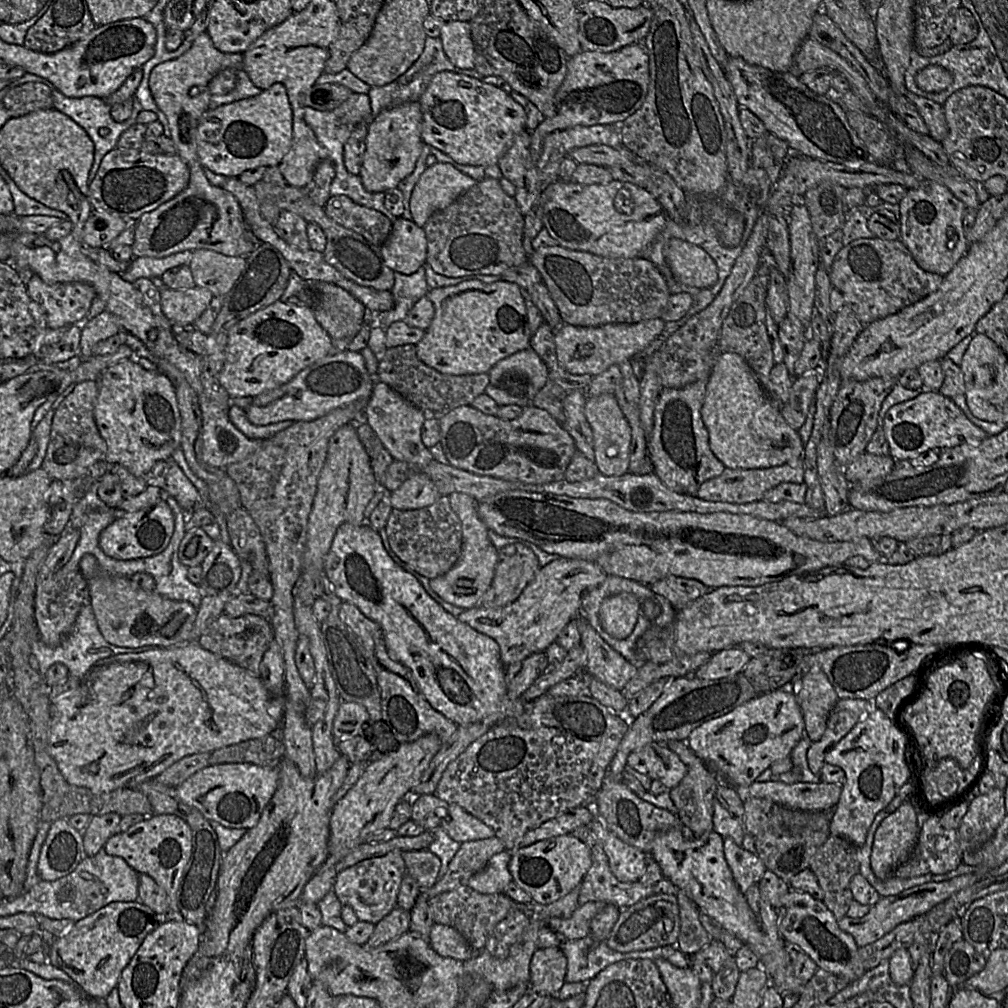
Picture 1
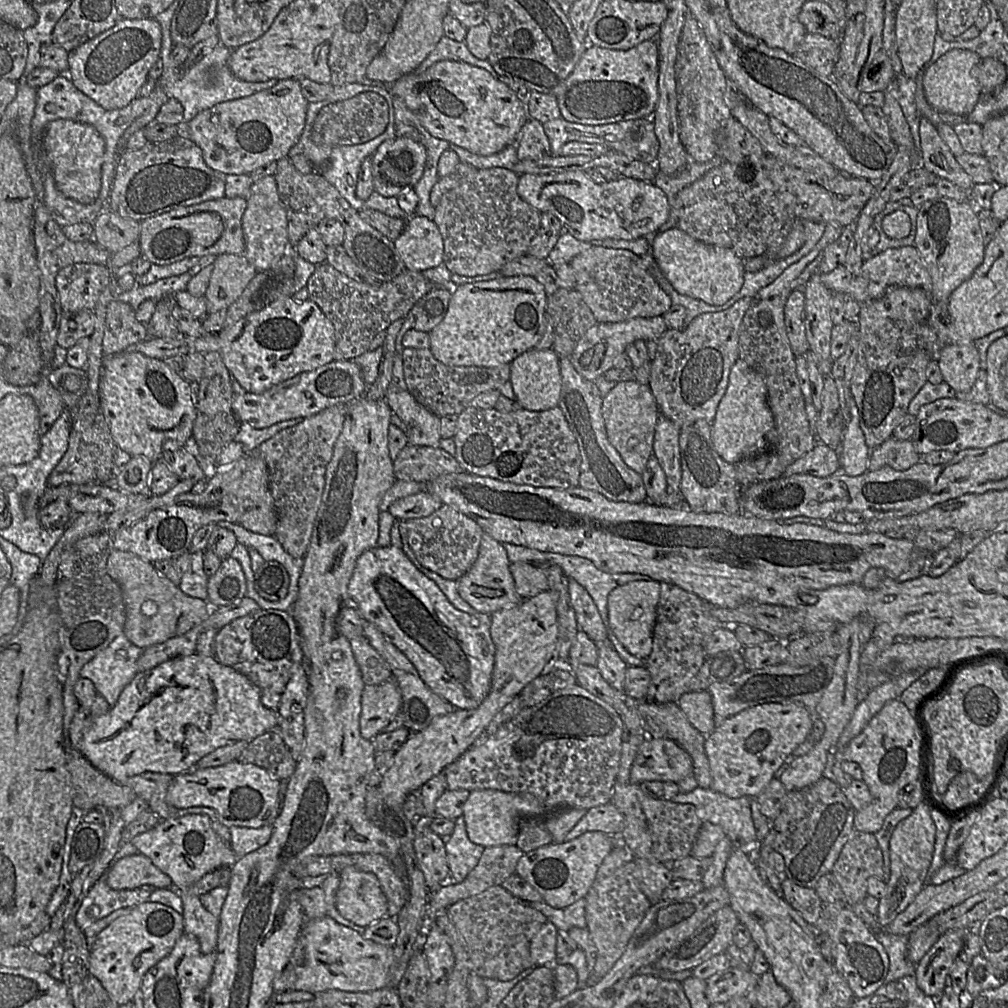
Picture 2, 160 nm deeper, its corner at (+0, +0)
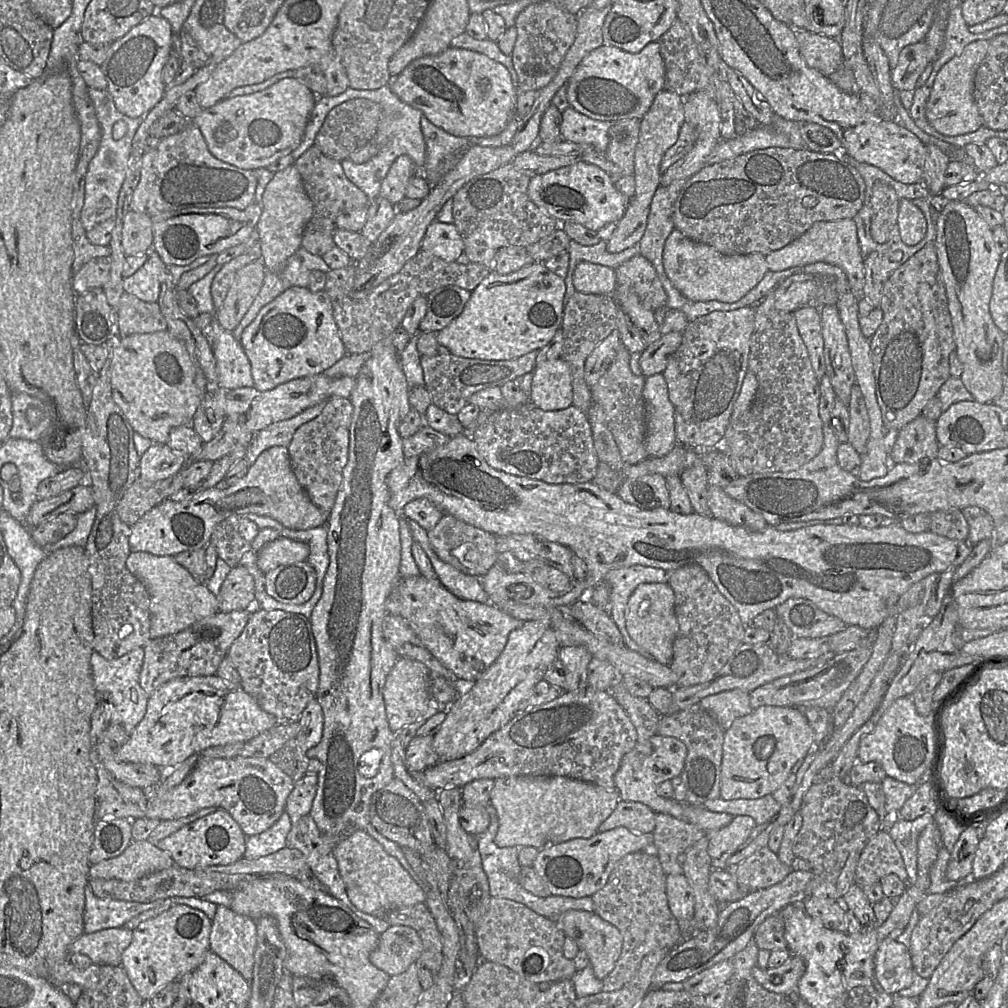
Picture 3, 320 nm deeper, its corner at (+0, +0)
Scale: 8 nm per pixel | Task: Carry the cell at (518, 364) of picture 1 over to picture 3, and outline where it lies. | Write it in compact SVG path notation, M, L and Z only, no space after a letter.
M562 357L536 364L529 402L545 411L559 411L573 404L571 369Z

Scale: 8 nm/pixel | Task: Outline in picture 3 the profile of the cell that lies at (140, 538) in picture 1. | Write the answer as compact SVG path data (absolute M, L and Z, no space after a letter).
M273 446L263 451L229 487L207 489L190 500L166 500L150 509L131 526L129 547L131 552L175 556L181 552L205 548L216 525L231 516L268 516L286 528L306 530L326 524L328 513L310 500L298 482L287 447Z

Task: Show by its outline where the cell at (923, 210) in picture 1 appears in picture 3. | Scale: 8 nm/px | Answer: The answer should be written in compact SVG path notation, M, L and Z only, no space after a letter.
M949 201L935 226L933 243L946 288L955 352L963 369L960 378L975 401L993 403L1002 394L1007 380L1003 365L1006 333L996 326L989 310L1001 253L988 223L965 201Z

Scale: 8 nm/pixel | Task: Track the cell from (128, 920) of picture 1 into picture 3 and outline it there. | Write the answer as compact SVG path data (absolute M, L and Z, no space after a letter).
M176 904L161 914L141 922L133 929L130 945L124 950L120 966L143 1000L173 981L187 976L204 961L210 951L211 919L203 912Z

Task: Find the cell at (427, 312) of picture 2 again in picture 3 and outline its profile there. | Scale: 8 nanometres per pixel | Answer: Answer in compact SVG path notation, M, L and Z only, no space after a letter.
M445 285L427 296L427 312L420 331L437 333L448 326L463 311L471 291L456 285Z

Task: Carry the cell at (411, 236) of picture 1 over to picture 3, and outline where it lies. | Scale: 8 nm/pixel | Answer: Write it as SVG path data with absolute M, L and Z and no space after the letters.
M436 220L426 230L421 251L429 252L445 261L456 261L464 253L464 242L454 223Z

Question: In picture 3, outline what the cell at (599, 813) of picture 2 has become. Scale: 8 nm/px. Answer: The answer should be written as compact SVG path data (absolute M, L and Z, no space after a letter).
M620 801L612 814L600 824L598 832L624 827L632 833L652 834L655 816L656 813L645 804Z

